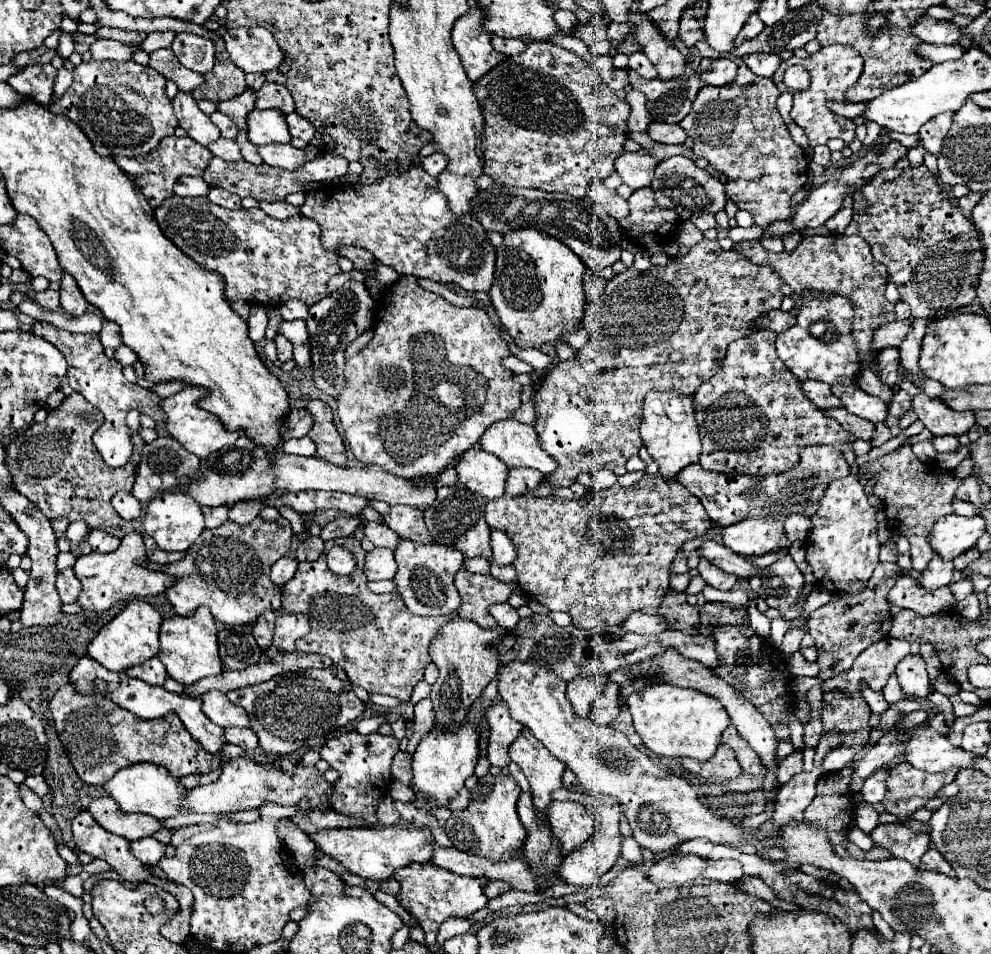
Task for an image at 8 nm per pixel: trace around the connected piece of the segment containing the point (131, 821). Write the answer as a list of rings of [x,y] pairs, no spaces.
[[[109,796],[97,798],[89,804],[89,812],[93,814],[93,818],[109,832],[119,834],[123,838],[127,838],[129,842],[153,836],[155,832],[159,832],[163,828],[163,822],[157,818],[151,818],[147,814],[131,814],[131,812],[123,812],[117,802]]]

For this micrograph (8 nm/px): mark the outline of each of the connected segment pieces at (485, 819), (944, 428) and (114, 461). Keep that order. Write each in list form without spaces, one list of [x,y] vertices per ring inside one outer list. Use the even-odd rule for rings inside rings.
[[[511,774],[499,776],[483,776],[479,784],[471,790],[473,800],[463,814],[453,816],[445,824],[445,832],[455,848],[467,850],[471,854],[489,858],[489,860],[509,860],[517,856],[517,848],[521,848],[527,832],[517,818],[517,800],[521,794],[519,784]]]
[[[923,392],[913,398],[913,410],[925,428],[933,432],[933,436],[959,436],[969,432],[969,428],[975,424],[973,412],[953,412],[949,406],[943,406],[939,398],[929,398]]]
[[[41,322],[33,326],[33,334],[41,336],[43,340],[51,342],[53,346],[57,346],[57,350],[65,356],[67,360],[67,380],[69,386],[83,394],[97,410],[103,412],[105,422],[103,426],[93,434],[93,444],[99,450],[99,454],[103,456],[103,460],[117,468],[117,466],[125,466],[131,460],[133,454],[133,440],[131,440],[131,430],[125,422],[125,416],[131,408],[137,408],[139,412],[151,416],[155,422],[163,422],[163,412],[159,410],[159,402],[163,400],[161,396],[157,396],[153,390],[149,388],[141,388],[137,384],[131,384],[125,380],[123,376],[123,366],[113,360],[107,358],[99,340],[99,334],[75,334],[75,332],[67,332],[61,330],[53,324]]]

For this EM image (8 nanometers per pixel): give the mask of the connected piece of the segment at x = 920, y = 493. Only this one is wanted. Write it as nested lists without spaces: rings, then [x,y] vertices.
[[[903,446],[897,452],[881,456],[871,464],[861,466],[859,472],[871,474],[871,478],[875,480],[873,494],[883,500],[887,526],[893,534],[901,534],[909,540],[913,568],[925,570],[935,556],[935,550],[931,550],[931,544],[927,542],[927,534],[931,534],[931,526],[939,520],[939,516],[953,512],[955,490],[961,486],[963,478],[957,478],[951,470],[941,470],[937,462],[923,464],[911,452],[911,446]]]

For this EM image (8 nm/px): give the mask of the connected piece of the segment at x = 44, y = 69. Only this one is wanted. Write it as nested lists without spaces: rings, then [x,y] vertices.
[[[37,64],[37,66],[21,68],[15,76],[7,80],[7,84],[15,92],[35,100],[37,104],[49,106],[53,98],[55,76],[57,76],[57,70],[51,64]]]

